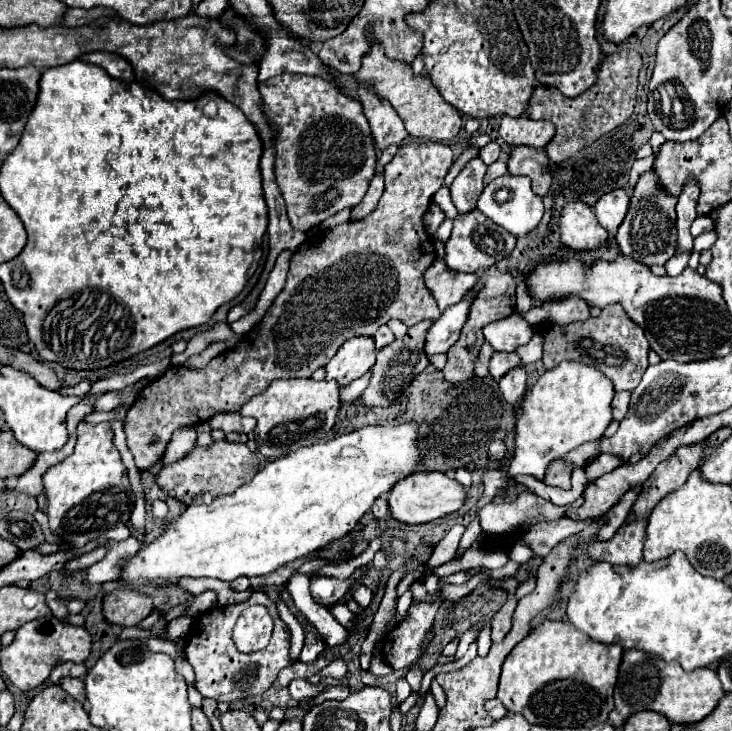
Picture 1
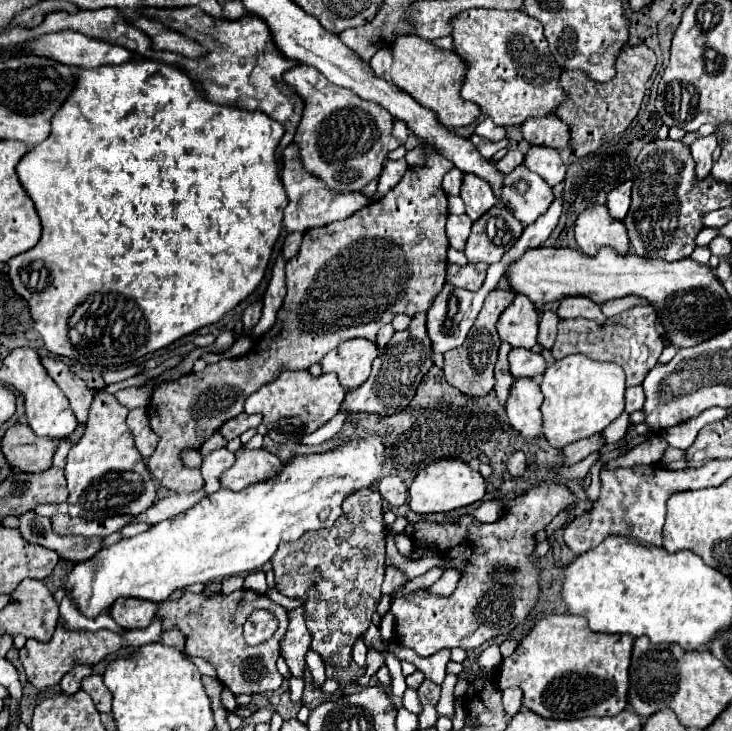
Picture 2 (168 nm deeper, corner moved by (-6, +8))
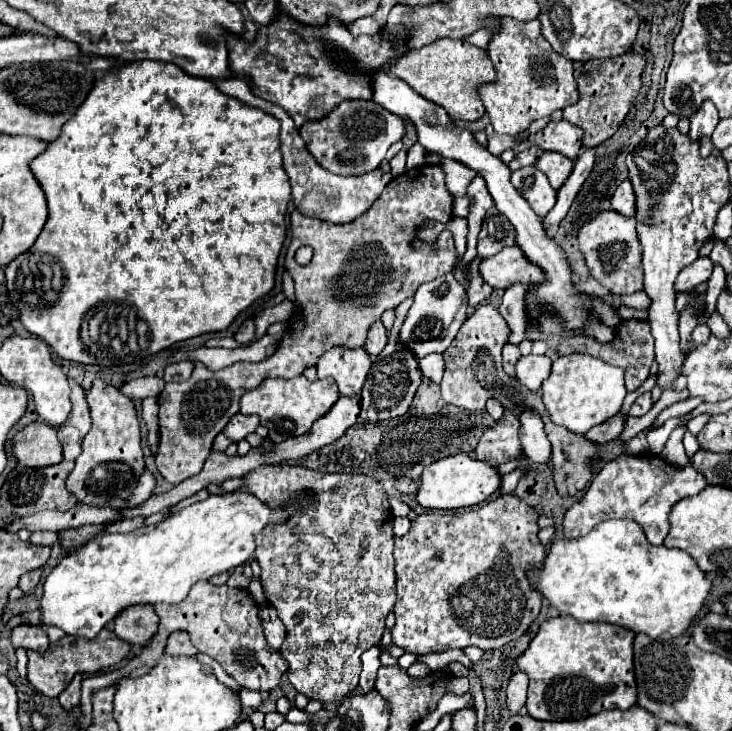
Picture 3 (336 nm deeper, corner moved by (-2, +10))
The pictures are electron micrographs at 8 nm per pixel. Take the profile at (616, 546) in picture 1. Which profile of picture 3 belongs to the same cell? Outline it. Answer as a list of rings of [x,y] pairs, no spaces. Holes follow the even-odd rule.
[[[638,454],[638,456],[618,456],[602,466],[602,470],[594,476],[590,488],[586,490],[584,498],[578,500],[568,512],[564,514],[564,538],[574,540],[586,536],[596,524],[608,518],[622,518],[634,520],[642,526],[646,538],[660,546],[668,534],[668,512],[670,508],[686,498],[694,496],[708,486],[706,478],[696,472],[692,466],[676,468],[668,462],[662,462],[660,456],[654,454]]]

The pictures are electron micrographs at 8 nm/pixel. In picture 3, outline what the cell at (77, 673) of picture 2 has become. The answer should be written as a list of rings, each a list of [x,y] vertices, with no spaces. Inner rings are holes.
[[[76,674],[76,676],[72,678],[72,682],[60,692],[58,700],[60,700],[60,704],[62,704],[66,710],[70,710],[72,706],[80,704],[80,684],[82,684],[82,680],[84,680],[84,676],[82,676],[82,674]]]

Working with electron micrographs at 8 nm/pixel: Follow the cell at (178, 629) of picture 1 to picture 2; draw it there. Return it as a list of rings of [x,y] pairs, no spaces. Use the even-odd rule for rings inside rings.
[[[168,630],[168,632],[164,632],[162,634],[162,642],[164,644],[168,644],[168,646],[174,646],[176,650],[180,650],[180,652],[184,652],[186,654],[186,636],[180,632],[180,630]]]

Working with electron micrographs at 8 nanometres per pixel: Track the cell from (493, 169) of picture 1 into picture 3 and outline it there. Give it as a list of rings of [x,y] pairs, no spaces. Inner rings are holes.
[[[532,146],[528,150],[522,150],[514,156],[514,160],[508,164],[510,170],[516,170],[516,168],[522,168],[522,166],[528,166],[528,164],[534,164],[536,160],[536,154],[540,154],[540,148],[538,146]]]

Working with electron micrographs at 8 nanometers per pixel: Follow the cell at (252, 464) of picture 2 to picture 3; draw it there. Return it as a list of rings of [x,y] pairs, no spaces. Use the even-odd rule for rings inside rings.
[[[266,464],[242,476],[242,488],[250,490],[262,502],[280,506],[292,492],[314,490],[318,508],[314,512],[294,514],[282,526],[266,526],[258,536],[256,560],[262,568],[262,588],[270,606],[276,608],[280,620],[286,624],[288,636],[280,654],[290,662],[288,678],[292,686],[308,698],[322,702],[340,702],[358,686],[360,654],[376,646],[384,632],[384,620],[394,608],[394,536],[388,496],[382,484],[364,474],[320,474],[304,466]]]

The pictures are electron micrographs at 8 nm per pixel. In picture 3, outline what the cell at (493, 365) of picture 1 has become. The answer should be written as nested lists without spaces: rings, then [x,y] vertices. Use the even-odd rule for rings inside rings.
[[[520,356],[520,360],[516,362],[516,378],[522,386],[526,386],[528,390],[536,392],[540,390],[542,380],[550,374],[550,358],[548,356]]]

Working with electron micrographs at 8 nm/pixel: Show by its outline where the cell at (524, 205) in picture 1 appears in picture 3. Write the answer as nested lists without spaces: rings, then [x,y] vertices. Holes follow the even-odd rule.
[[[526,166],[512,172],[512,186],[522,194],[522,198],[530,204],[530,208],[544,218],[548,210],[554,208],[556,190],[550,186],[544,172],[534,166]]]

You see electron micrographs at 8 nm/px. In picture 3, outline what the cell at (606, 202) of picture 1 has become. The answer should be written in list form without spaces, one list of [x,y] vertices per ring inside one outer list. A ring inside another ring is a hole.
[[[624,180],[612,194],[610,206],[622,216],[634,216],[634,192],[630,180]]]

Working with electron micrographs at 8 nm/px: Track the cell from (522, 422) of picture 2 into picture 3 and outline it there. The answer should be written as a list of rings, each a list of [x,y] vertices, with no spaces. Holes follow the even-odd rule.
[[[524,410],[518,414],[520,420],[520,442],[524,454],[534,464],[544,464],[550,460],[550,442],[544,432],[544,422],[540,414],[534,414],[534,410]]]

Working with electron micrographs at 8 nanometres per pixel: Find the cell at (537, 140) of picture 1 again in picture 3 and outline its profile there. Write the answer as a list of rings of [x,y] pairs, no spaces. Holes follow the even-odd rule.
[[[566,120],[548,122],[542,130],[538,130],[532,136],[532,140],[542,150],[560,152],[560,154],[576,160],[578,152],[582,148],[582,130],[578,126],[572,126]]]

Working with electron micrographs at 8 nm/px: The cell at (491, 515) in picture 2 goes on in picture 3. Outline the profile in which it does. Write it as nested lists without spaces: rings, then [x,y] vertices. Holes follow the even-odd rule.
[[[522,466],[521,468],[517,468],[514,471],[516,472],[510,472],[502,476],[503,479],[500,488],[501,495],[507,495],[513,493],[516,486],[518,485],[518,482],[523,474],[523,471],[525,471],[525,467]]]

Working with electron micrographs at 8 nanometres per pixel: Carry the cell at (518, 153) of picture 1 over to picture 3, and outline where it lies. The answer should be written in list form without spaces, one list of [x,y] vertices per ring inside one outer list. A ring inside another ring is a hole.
[[[540,152],[534,166],[538,170],[542,170],[548,176],[548,180],[552,182],[552,188],[558,190],[564,184],[564,180],[570,176],[574,162],[558,152]]]

